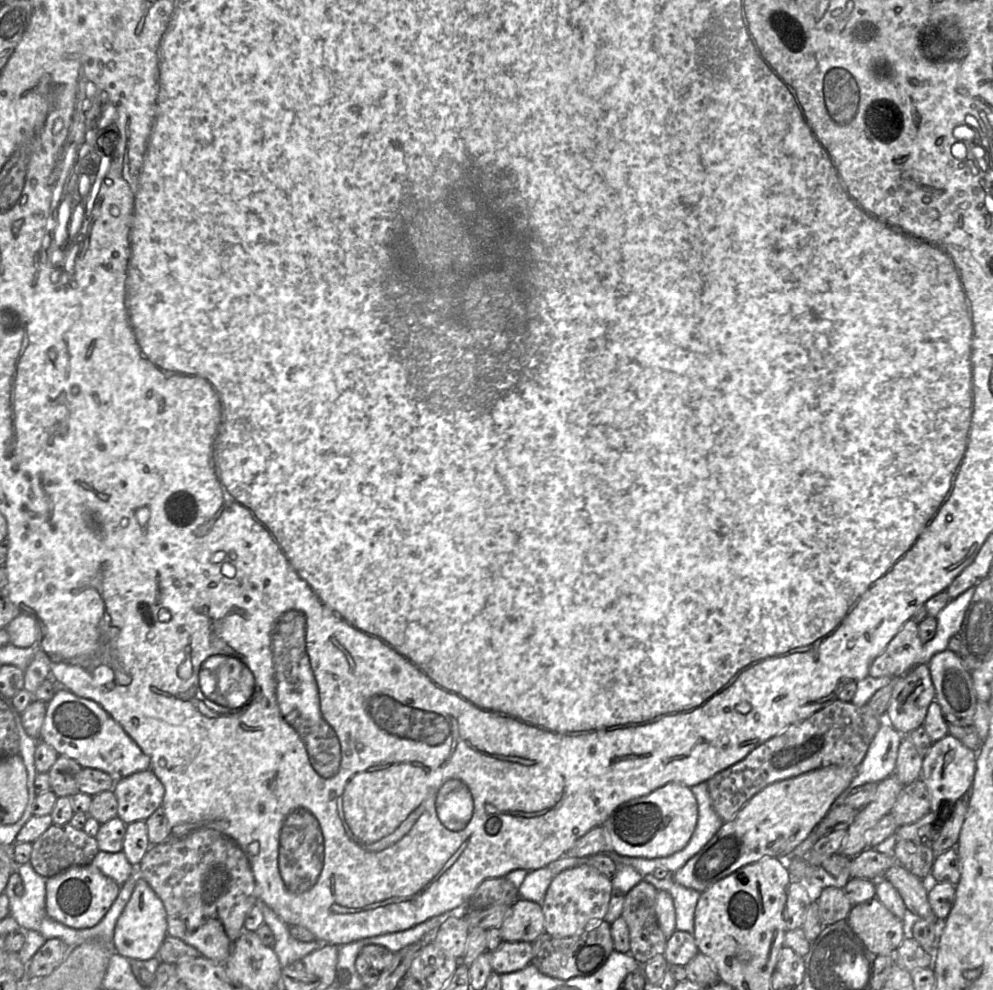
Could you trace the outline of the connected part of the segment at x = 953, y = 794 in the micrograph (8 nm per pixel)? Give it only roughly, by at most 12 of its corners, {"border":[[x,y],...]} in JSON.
{"border":[[949,733],[924,755],[930,810],[969,794],[976,751]]}

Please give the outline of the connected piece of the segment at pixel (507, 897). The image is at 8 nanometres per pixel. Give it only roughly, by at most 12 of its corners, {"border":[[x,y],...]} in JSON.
{"border":[[505,877],[486,879],[469,898],[464,911],[521,899]]}

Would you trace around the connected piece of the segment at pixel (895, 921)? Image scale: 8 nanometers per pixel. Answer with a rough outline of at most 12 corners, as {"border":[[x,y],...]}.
{"border":[[876,897],[853,905],[846,921],[875,955],[894,954],[904,921]]}

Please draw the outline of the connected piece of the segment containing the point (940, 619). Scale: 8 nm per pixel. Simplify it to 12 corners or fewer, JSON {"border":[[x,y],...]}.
{"border":[[975,587],[952,599],[936,616],[934,637],[918,664],[948,649],[961,630]]}

